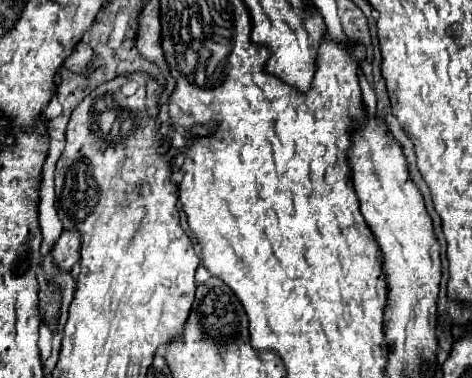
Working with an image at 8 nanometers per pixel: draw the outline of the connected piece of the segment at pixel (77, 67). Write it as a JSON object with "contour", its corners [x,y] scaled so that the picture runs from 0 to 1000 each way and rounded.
{"contour":[[[169,108],[169,114],[157,124],[153,146],[136,161],[136,177],[144,177],[148,188],[169,193],[169,188],[178,188],[178,183],[186,177],[191,151],[195,151],[195,130],[191,130],[191,119],[186,119],[182,108]]]}

